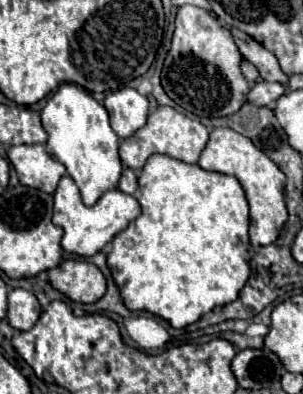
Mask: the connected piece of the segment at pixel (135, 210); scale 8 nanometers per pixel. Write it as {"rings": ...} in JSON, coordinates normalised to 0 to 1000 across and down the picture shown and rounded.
{"rings":[[[208,447],[195,457],[195,472],[175,492],[175,569],[208,579],[201,624],[208,635],[281,655],[320,645],[353,614],[380,604],[380,594],[393,594],[459,543],[465,543],[459,513],[432,492],[413,492],[399,482],[360,482],[314,513],[314,523],[281,523],[267,513],[248,462],[228,447]]]}

